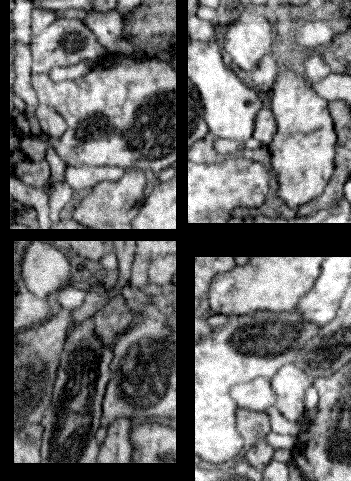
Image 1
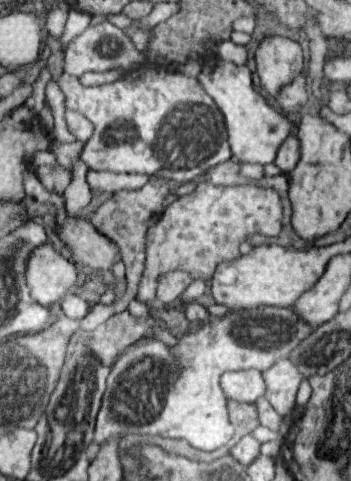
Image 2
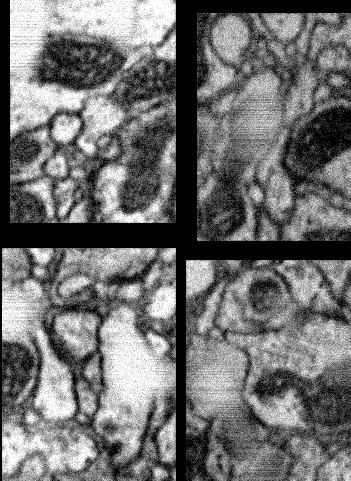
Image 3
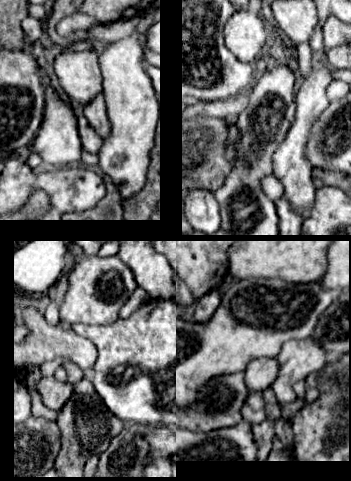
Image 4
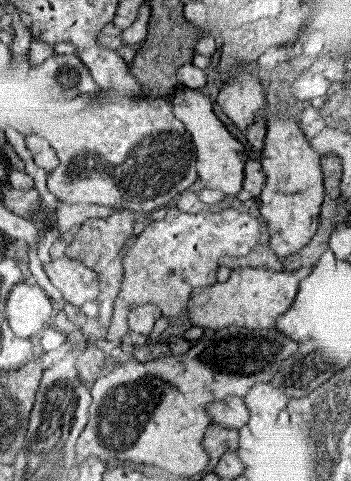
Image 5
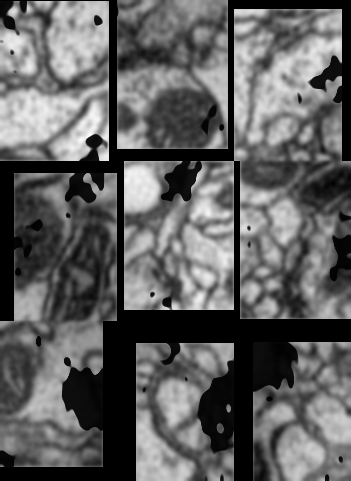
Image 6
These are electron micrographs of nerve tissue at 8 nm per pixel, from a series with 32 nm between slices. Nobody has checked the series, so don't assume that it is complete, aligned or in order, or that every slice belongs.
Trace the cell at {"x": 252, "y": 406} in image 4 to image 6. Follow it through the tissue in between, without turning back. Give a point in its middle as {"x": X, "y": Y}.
{"x": 251, "y": 290}

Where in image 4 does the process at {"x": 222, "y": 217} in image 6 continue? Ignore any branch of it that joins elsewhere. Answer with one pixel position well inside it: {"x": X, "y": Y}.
{"x": 98, "y": 288}

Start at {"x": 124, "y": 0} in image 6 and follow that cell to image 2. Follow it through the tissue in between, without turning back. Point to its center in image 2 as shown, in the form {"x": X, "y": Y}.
{"x": 140, "y": 9}

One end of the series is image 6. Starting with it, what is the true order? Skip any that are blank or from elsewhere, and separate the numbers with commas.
6, 2, 1, 5, 3, 4

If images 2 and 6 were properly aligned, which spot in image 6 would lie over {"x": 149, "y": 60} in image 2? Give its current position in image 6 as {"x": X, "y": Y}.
{"x": 142, "y": 49}

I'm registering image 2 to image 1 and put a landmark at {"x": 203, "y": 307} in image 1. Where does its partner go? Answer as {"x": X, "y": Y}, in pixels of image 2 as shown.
{"x": 205, "y": 295}

